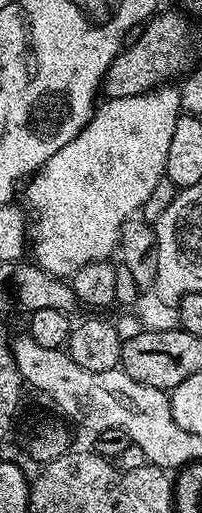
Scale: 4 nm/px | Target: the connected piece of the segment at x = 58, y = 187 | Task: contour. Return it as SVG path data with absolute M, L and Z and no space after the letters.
M162 85L156 87L153 91L139 93L135 97L105 99L104 102L94 110L92 117L89 119L89 124L86 125L74 139L67 141L67 145L63 145L63 149L59 149L59 153L55 153L55 157L51 157L45 162L43 166L33 174L28 182L24 184L23 195L25 191L25 199L29 202L30 207L28 207L28 210L30 212L33 210L34 213L37 214L37 224L35 224L34 227L32 224L31 227L31 255L37 266L46 271L48 275L71 277L79 269L83 269L83 265L94 263L100 259L108 260L110 258L109 254L114 254L114 252L117 251L119 233L123 229L123 225L128 219L134 218L134 216L140 212L141 206L147 201L147 197L151 197L151 192L155 190L155 185L159 185L159 181L165 178L167 149L171 149L171 137L175 134L175 121L179 121L182 114L181 88L177 85Z

